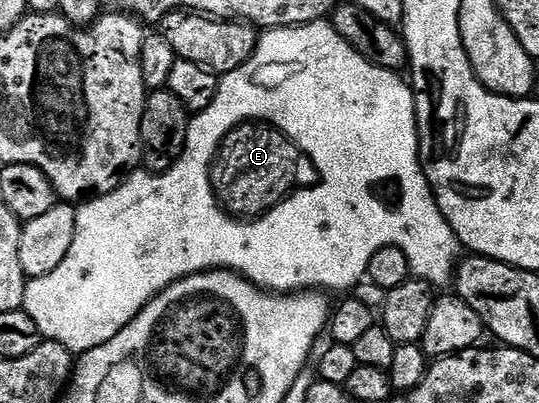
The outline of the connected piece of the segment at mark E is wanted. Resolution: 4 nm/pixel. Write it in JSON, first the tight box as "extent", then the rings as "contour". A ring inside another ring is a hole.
{"extent":[23,20,462,354],"contour":[[[319,20],[301,28],[274,28],[265,31],[257,39],[253,56],[242,66],[238,66],[236,72],[226,72],[219,77],[220,85],[214,102],[210,102],[206,110],[189,119],[188,141],[184,152],[172,168],[159,174],[147,170],[133,171],[110,194],[97,196],[79,205],[78,234],[72,243],[72,252],[66,254],[58,270],[45,276],[33,276],[25,283],[23,311],[28,312],[30,318],[34,318],[44,340],[53,340],[66,346],[68,352],[79,354],[110,342],[110,338],[122,331],[150,300],[162,290],[166,290],[166,286],[199,272],[231,270],[252,284],[259,285],[263,282],[262,287],[266,292],[283,293],[285,288],[280,279],[284,276],[284,264],[276,256],[294,256],[306,270],[306,278],[310,282],[321,278],[326,288],[351,289],[367,277],[370,258],[374,258],[378,250],[394,246],[402,250],[402,254],[406,254],[415,279],[424,280],[433,286],[451,285],[462,259],[462,245],[432,197],[432,188],[424,176],[424,166],[420,162],[420,134],[416,126],[416,96],[409,81],[405,77],[403,80],[402,77],[403,75],[392,72],[389,68],[371,64],[365,56],[358,54],[328,20]],[[340,144],[348,144],[348,152],[344,152],[344,160],[340,160],[340,172],[336,172],[336,176],[328,176],[328,184],[324,184],[324,188],[308,192],[314,174],[314,152],[316,160],[324,164],[324,172],[332,172],[336,164],[328,164],[328,160],[336,160],[336,156],[340,156],[340,152],[336,152]]]}

